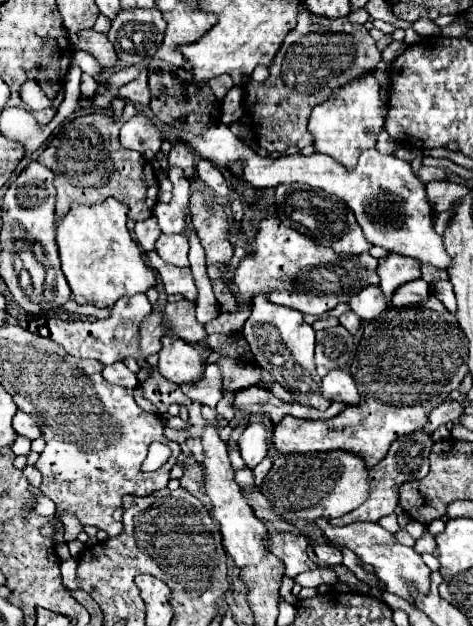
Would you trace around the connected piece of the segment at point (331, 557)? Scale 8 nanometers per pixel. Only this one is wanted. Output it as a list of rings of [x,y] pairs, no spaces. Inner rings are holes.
[[[316,544],[314,546],[314,552],[316,552],[316,556],[320,560],[324,560],[328,564],[340,564],[342,562],[342,552],[340,552],[338,546],[330,546],[330,544],[320,546],[320,544]]]

